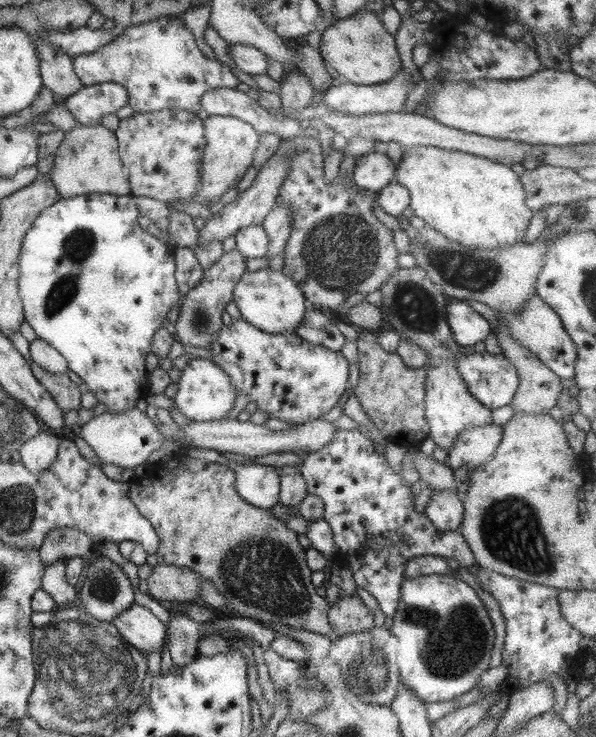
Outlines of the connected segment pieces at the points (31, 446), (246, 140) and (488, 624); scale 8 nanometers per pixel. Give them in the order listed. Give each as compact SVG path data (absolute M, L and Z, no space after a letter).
M49 429L40 431L40 434L26 440L19 449L20 461L28 471L36 474L48 469L55 463L61 438Z
M210 114L209 118L204 120L204 138L206 145L204 154L200 156L202 168L200 168L200 188L196 196L201 200L214 202L231 188L236 188L245 176L246 170L252 166L260 133L241 119Z
M450 574L404 578L400 589L400 602L392 617L390 632L399 640L397 665L401 684L406 684L426 704L460 698L476 688L481 674L490 668L495 640L494 626L488 610L481 598L478 598L476 590Z

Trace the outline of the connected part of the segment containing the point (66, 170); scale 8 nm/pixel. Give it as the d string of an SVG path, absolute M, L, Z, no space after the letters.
M102 124L76 125L66 131L64 140L53 157L54 166L50 171L50 179L60 198L84 196L90 192L118 196L131 194L126 168L120 160L117 136Z

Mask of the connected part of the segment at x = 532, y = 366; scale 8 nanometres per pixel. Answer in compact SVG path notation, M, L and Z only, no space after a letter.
M500 323L498 328L498 334L491 333L496 335L496 339L498 339L498 343L500 343L500 347L502 347L502 354L508 358L508 361L511 364L516 366L516 371L518 371L518 377L520 378L520 385L516 390L516 395L514 396L513 402L510 404L512 406L514 412L518 413L530 413L530 414L548 414L548 411L551 408L556 406L558 402L559 396L562 392L562 380L552 372L546 364L543 364L537 357L532 355L532 352L529 352L524 346L521 346L516 340L513 340L506 330L503 328L503 325Z

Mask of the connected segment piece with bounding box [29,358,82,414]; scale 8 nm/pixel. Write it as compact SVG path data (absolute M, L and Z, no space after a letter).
M30 358L30 368L36 379L46 388L46 391L60 405L64 414L74 408L81 408L82 392L80 386L75 384L67 375L56 375L43 370Z

